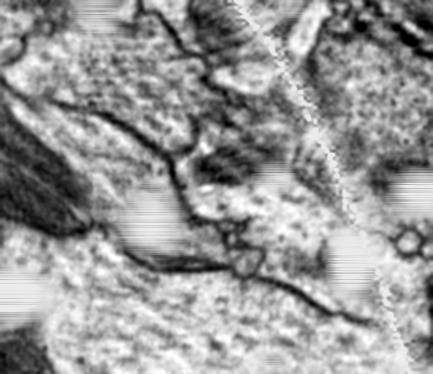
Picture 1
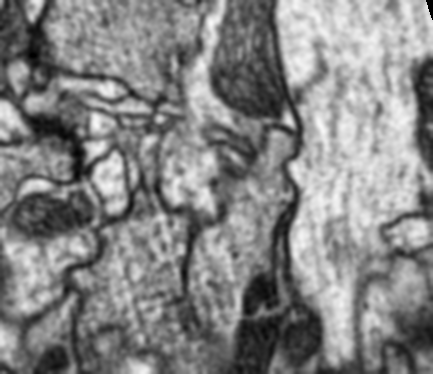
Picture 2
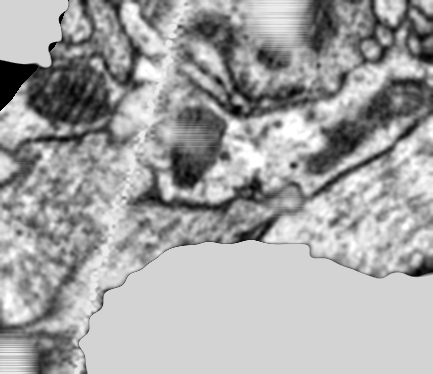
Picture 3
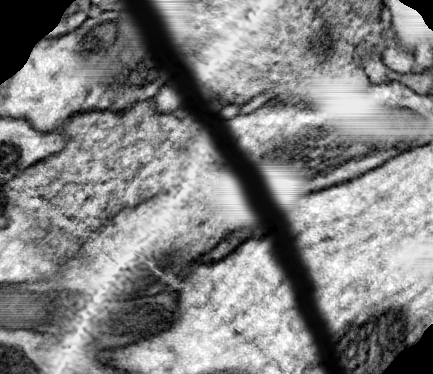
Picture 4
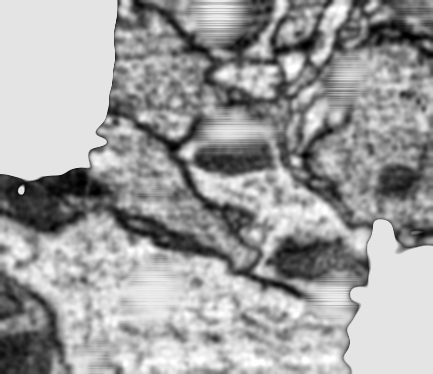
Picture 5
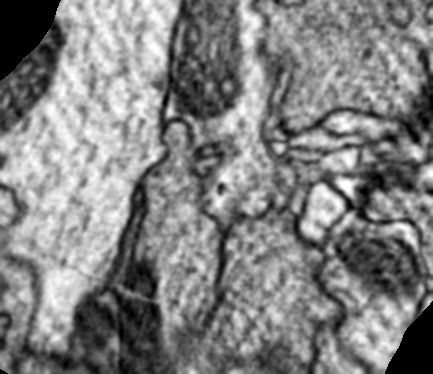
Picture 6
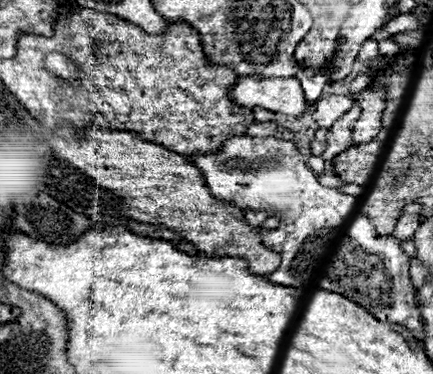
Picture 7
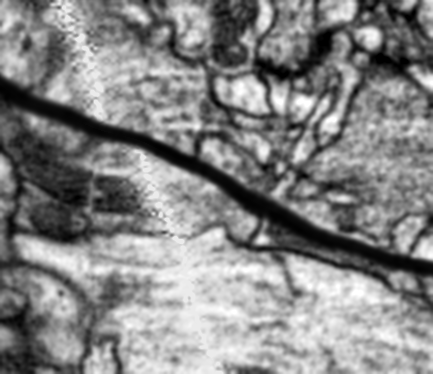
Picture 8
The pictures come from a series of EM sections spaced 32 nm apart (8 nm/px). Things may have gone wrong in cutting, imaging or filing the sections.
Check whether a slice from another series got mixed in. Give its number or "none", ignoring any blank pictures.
none

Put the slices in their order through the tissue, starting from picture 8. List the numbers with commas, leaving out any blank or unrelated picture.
8, 2, 6, 7, 4, 5, 3, 1

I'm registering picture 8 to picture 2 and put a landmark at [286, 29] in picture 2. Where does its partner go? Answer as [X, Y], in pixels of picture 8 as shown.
[338, 277]

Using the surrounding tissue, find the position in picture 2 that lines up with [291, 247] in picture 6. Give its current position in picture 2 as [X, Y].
[128, 234]

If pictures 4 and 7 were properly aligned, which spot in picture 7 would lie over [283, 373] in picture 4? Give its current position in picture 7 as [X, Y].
[86, 348]

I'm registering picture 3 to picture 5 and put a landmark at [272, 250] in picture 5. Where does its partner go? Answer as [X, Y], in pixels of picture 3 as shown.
[299, 173]

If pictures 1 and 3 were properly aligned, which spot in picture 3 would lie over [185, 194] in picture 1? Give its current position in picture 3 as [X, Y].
[191, 204]

